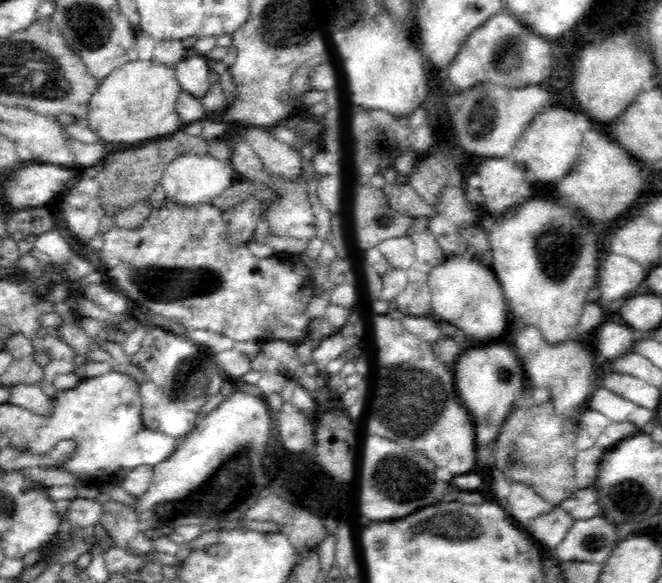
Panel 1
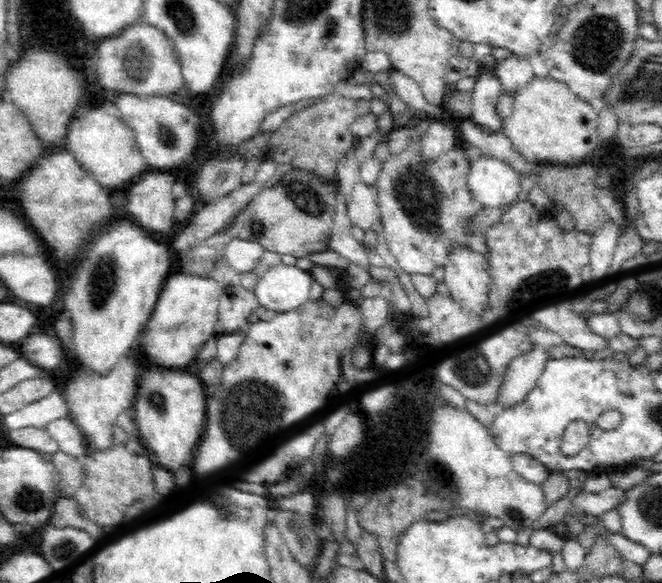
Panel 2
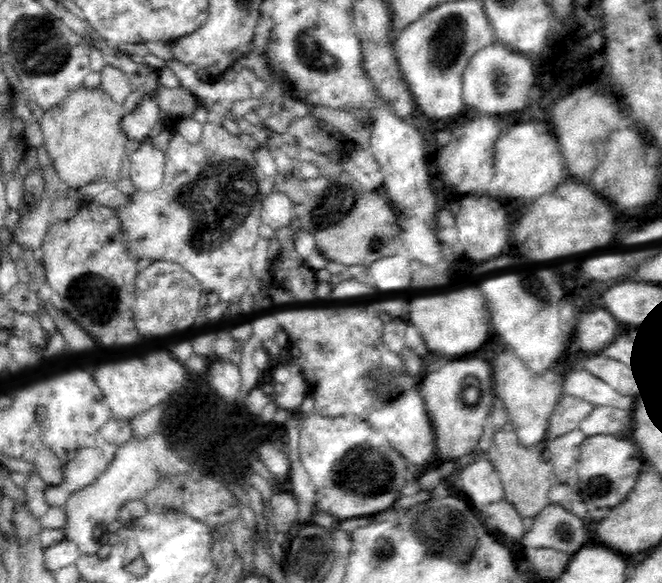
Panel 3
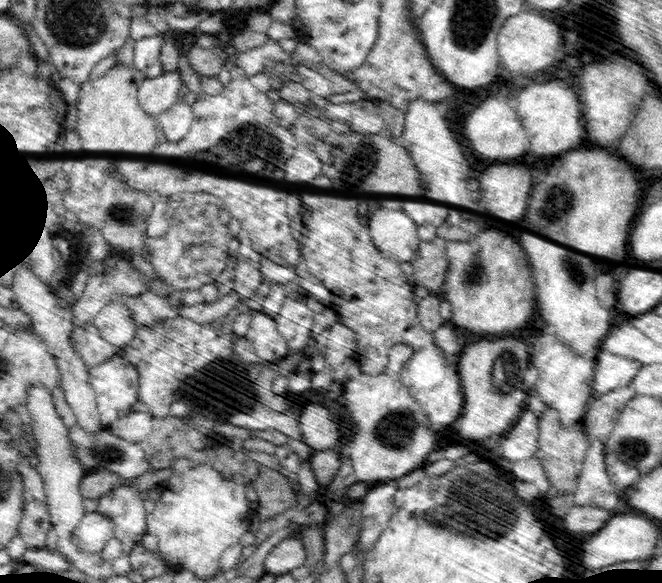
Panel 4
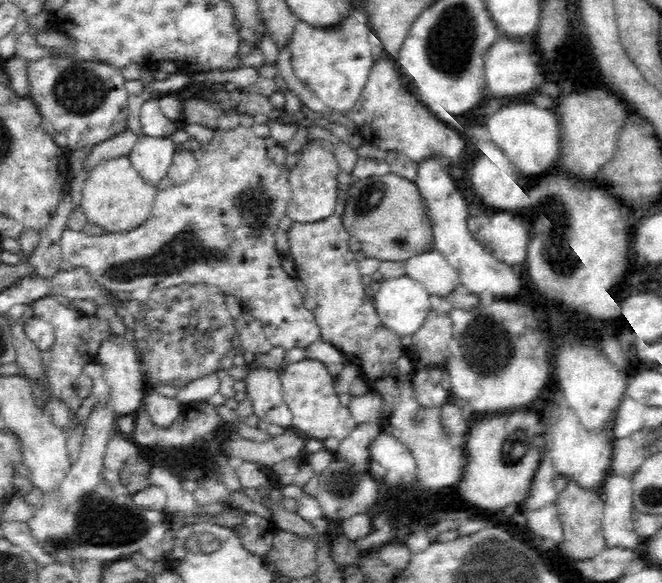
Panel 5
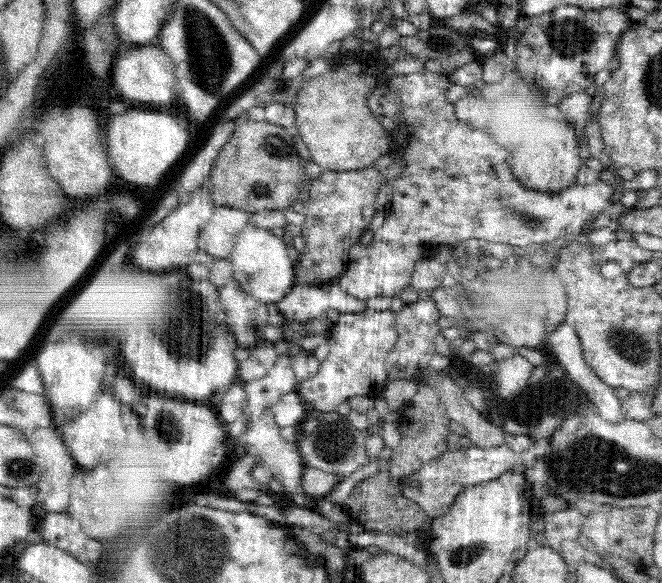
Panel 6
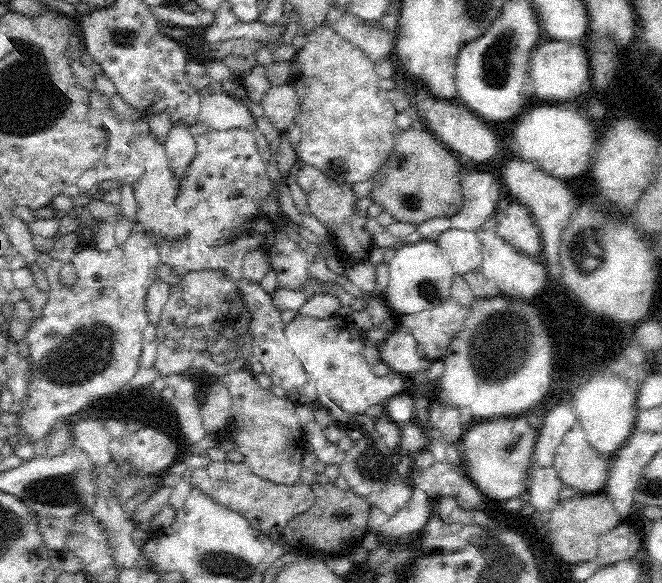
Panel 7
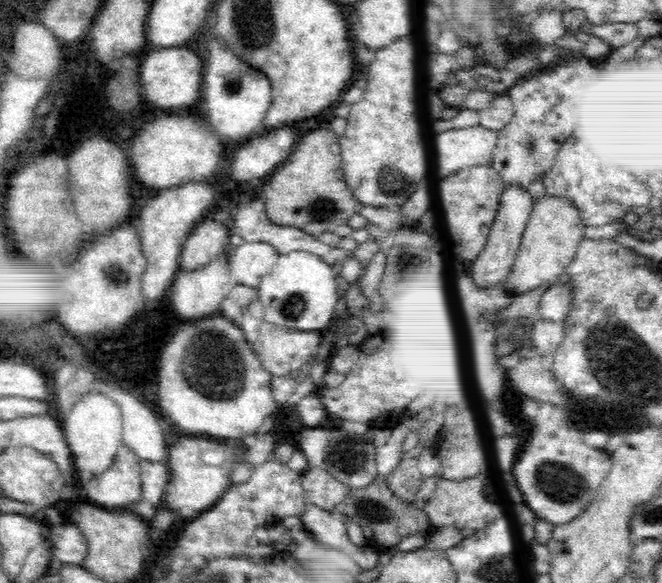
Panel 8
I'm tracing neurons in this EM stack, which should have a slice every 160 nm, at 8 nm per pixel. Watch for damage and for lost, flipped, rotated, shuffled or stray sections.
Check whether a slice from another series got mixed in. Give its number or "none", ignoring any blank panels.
none

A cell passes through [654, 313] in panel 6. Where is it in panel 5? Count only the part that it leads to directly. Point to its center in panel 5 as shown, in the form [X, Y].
[64, 379]

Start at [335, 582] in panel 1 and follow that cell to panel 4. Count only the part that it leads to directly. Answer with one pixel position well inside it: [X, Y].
[288, 553]

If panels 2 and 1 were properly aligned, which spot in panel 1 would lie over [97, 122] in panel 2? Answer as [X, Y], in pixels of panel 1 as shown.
[552, 117]

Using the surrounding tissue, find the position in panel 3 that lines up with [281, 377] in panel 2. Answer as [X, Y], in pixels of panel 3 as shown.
[350, 354]

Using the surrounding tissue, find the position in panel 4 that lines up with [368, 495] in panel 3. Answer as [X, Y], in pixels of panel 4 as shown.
[408, 459]

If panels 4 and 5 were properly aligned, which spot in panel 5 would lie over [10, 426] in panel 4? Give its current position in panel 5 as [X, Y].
[31, 516]

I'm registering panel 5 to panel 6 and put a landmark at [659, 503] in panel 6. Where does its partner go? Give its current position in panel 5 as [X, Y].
[27, 556]

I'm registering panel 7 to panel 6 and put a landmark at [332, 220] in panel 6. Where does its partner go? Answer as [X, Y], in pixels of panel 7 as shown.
[351, 232]

